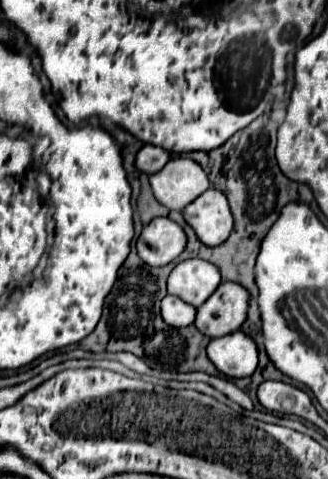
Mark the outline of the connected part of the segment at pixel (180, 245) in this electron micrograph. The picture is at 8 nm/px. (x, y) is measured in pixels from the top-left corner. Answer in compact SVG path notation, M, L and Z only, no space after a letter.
M154 218L142 228L136 240L138 256L150 266L164 266L172 262L184 250L184 246L184 230L168 218Z

